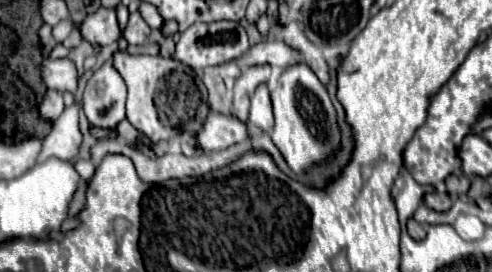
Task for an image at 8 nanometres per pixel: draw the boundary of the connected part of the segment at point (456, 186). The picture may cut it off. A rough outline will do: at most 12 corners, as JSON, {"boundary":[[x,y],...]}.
{"boundary":[[450,176],[450,194],[464,194],[470,186],[466,176]]}

